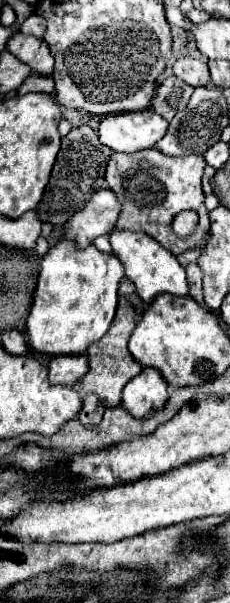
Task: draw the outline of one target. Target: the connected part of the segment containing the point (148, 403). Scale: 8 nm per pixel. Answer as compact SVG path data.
M144 367L142 373L128 381L122 391L122 407L126 407L126 411L136 419L164 407L164 401L168 401L168 383L160 371L152 367Z

